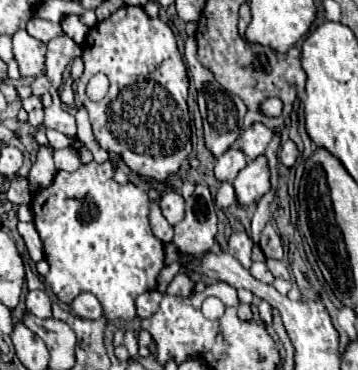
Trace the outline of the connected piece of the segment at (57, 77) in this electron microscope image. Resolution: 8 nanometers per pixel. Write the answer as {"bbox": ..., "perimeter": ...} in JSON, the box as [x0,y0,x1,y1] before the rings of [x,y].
{"bbox":[47,34,81,96],"perimeter":[[[61,34],[47,42],[47,76],[51,80],[51,96],[53,92],[59,94],[61,82],[63,82],[63,70],[69,62],[81,56],[81,48],[75,40],[69,40],[69,36]]]}

